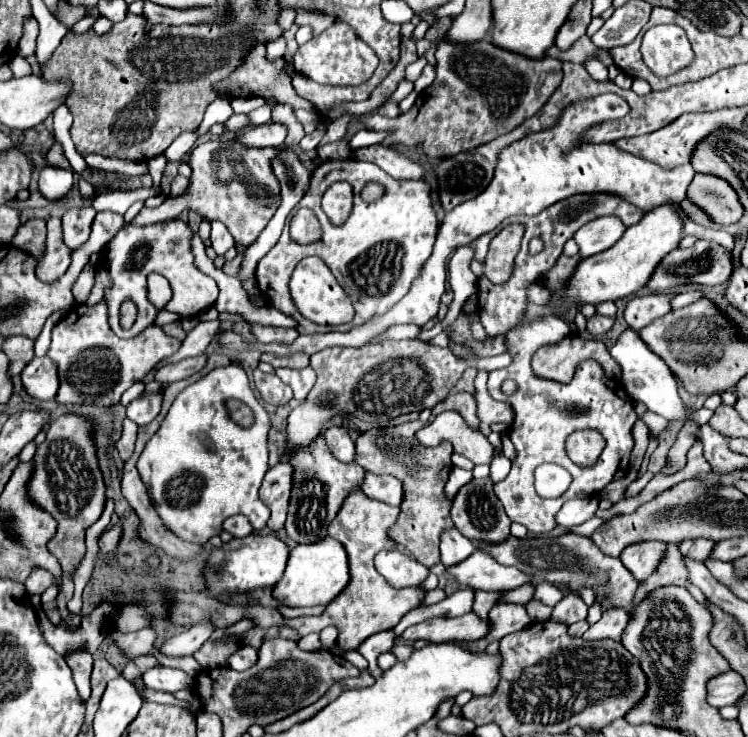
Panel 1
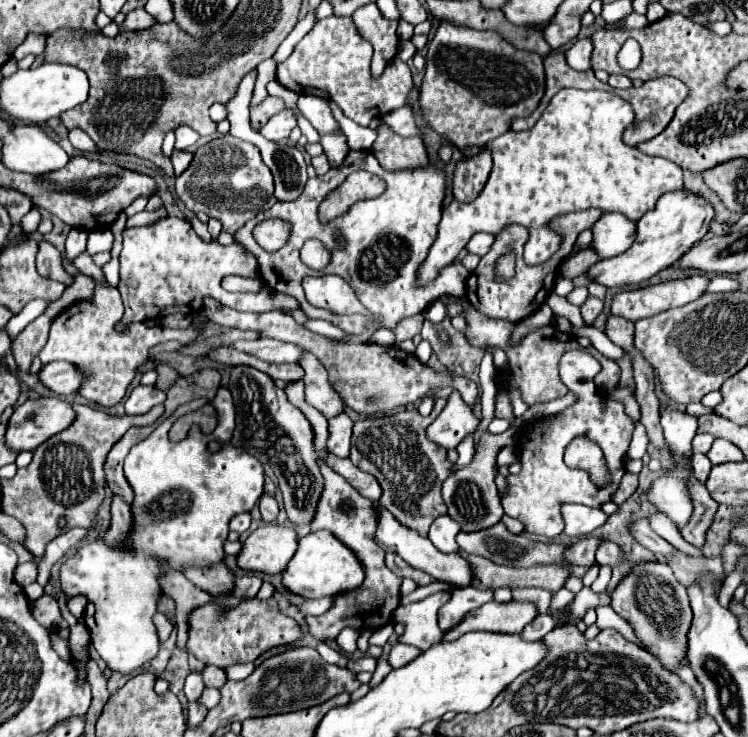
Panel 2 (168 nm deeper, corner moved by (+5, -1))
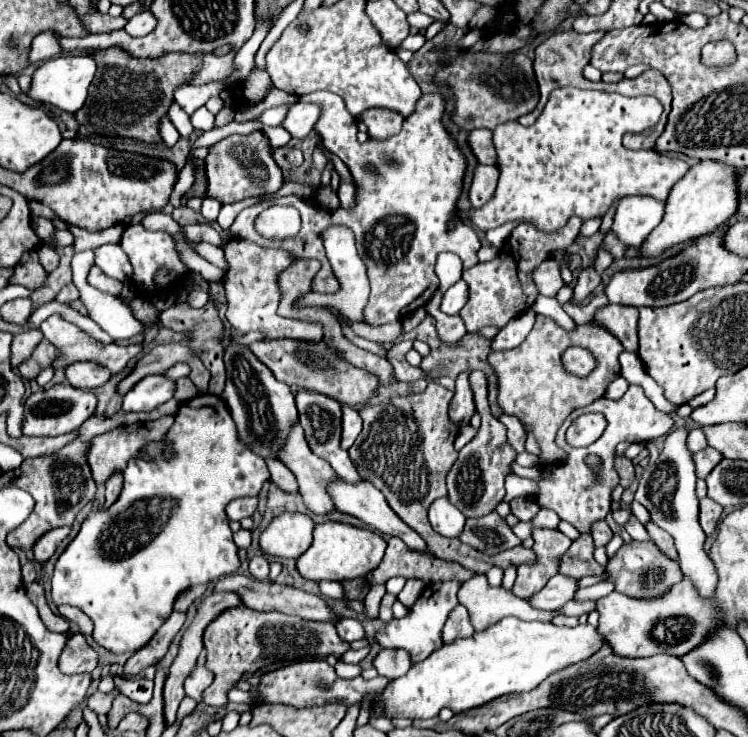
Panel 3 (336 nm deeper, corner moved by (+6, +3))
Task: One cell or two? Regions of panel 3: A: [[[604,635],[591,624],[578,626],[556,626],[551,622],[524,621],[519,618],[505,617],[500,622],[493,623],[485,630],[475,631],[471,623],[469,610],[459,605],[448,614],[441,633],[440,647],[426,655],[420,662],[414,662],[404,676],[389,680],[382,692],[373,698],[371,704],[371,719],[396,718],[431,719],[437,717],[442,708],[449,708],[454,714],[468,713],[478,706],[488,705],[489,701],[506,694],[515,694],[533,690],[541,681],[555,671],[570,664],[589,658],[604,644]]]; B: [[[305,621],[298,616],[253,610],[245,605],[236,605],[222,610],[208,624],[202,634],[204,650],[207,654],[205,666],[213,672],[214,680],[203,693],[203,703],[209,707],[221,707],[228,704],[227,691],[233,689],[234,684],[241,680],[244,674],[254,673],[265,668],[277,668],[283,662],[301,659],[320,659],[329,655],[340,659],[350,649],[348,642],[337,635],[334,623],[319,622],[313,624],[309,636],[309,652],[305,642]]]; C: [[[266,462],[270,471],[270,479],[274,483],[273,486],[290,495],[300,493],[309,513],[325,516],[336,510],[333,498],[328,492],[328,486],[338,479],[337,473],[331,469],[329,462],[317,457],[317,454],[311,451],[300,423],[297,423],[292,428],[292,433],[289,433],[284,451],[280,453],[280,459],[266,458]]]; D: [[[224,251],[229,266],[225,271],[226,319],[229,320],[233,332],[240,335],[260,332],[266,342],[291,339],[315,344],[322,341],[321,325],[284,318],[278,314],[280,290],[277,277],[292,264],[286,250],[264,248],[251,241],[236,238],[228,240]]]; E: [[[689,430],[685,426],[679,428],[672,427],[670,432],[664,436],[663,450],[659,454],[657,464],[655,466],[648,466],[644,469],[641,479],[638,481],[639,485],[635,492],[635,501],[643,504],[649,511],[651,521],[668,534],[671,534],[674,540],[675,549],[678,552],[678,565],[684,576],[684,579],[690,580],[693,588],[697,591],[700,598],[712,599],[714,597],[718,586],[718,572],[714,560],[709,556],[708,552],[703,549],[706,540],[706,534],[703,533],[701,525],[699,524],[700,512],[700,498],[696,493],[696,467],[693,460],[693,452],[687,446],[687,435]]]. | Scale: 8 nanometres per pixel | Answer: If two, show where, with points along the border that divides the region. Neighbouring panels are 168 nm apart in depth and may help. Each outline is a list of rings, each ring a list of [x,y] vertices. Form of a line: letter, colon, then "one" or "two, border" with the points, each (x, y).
A: two, border (475, 632), (464, 637), (456, 637), (450, 642), (441, 644)
B: one
C: two, border (278, 460), (294, 475), (299, 492)
D: one
E: one

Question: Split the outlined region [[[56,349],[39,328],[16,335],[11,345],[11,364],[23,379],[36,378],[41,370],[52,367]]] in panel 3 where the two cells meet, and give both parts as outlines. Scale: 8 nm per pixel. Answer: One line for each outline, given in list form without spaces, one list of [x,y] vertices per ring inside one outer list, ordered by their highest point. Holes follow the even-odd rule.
[[[39,328],[32,329],[26,333],[16,335],[13,338],[11,345],[11,364],[17,369],[21,362],[24,362],[33,349],[37,347],[37,343],[42,340],[44,334],[40,332]]]
[[[43,337],[43,339],[37,343],[37,347],[33,349],[33,353],[31,353],[24,362],[21,362],[16,370],[23,379],[26,378],[31,381],[41,373],[41,370],[52,367],[52,362],[56,355],[57,352],[54,346],[52,346],[47,338]]]

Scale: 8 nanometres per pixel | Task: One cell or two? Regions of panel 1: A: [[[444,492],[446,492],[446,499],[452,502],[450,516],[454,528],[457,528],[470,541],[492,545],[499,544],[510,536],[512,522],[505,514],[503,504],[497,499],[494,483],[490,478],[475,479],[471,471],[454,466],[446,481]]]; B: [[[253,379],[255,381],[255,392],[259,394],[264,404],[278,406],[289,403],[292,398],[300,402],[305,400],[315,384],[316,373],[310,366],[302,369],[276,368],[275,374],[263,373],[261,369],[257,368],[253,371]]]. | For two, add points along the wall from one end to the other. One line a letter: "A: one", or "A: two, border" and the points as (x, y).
A: two, border (474, 478), (471, 478), (456, 493), (452, 502)
B: two, border (276, 373), (290, 387), (294, 397)

